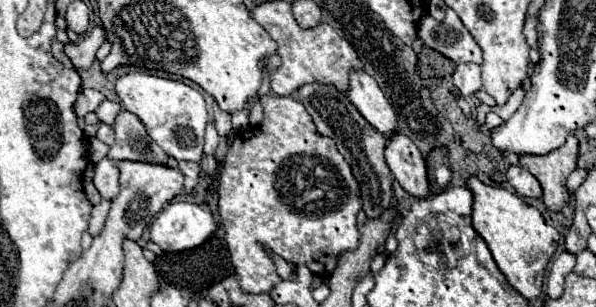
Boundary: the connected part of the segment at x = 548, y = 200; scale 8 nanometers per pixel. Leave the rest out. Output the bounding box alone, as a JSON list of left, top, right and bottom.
[520,137,578,211]

